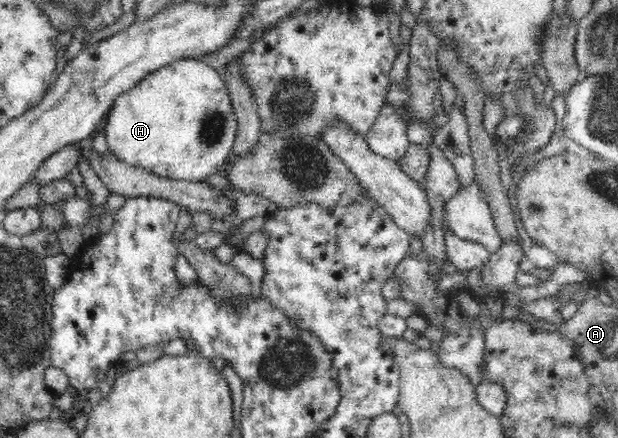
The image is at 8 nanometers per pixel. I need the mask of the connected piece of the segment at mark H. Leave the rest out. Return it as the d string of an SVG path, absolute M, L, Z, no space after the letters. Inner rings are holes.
M196 58L173 61L142 78L111 106L105 127L108 147L120 161L178 181L203 181L222 168L237 134L238 122L227 83L206 62Z

